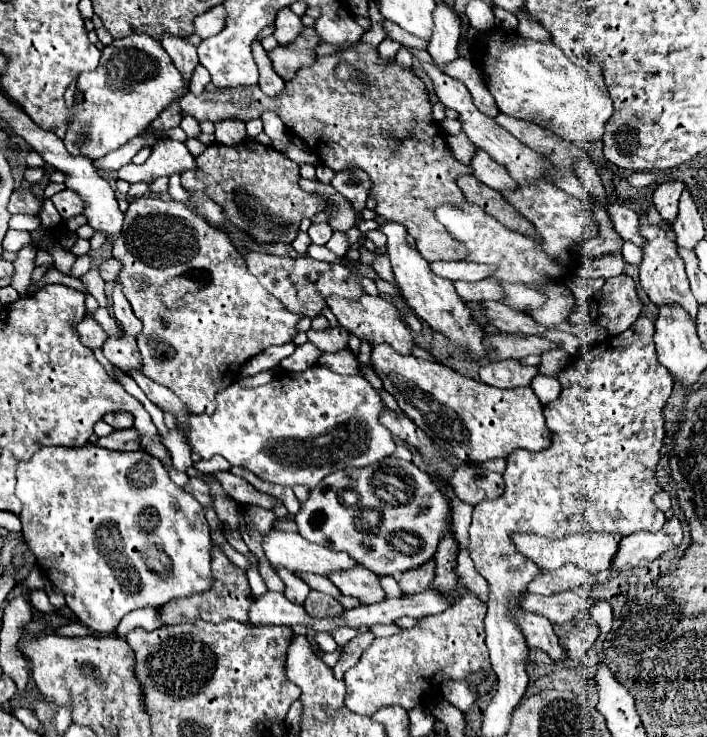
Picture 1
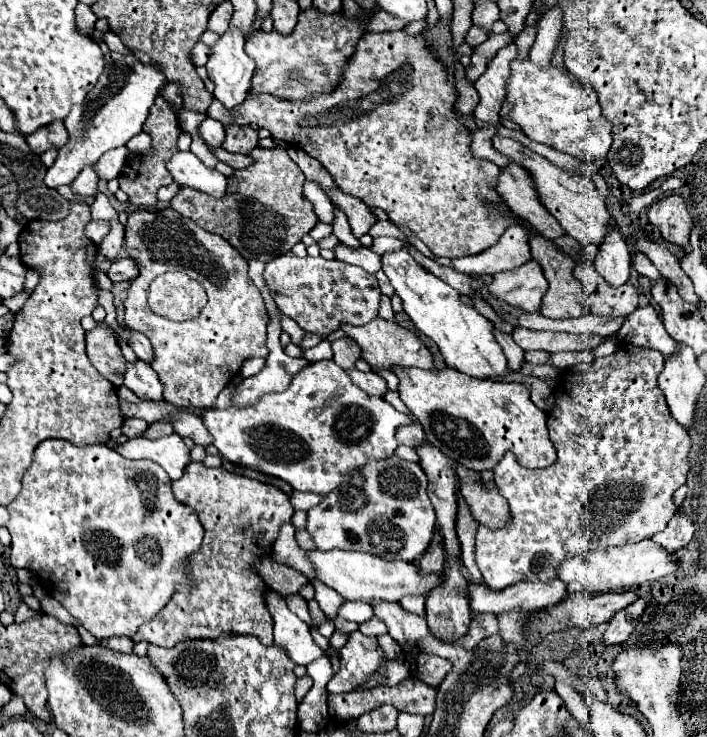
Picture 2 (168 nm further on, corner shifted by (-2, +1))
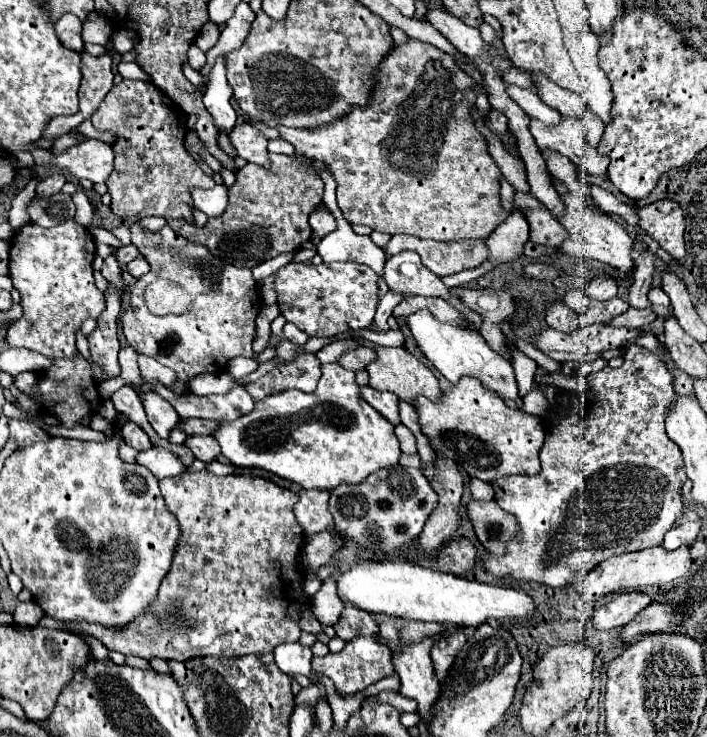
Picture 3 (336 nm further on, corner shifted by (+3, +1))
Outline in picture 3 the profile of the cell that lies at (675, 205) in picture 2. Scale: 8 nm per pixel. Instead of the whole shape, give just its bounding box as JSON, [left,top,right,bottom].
[635,199,685,259]

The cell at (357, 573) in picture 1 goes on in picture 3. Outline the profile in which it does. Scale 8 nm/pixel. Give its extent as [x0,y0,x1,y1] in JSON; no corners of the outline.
[393,637,439,721]

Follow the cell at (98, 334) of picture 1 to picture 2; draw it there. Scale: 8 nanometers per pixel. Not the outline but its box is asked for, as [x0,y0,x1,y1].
[86,329,126,387]

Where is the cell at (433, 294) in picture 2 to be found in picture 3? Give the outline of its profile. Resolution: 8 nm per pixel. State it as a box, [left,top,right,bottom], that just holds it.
[407,309,521,403]

